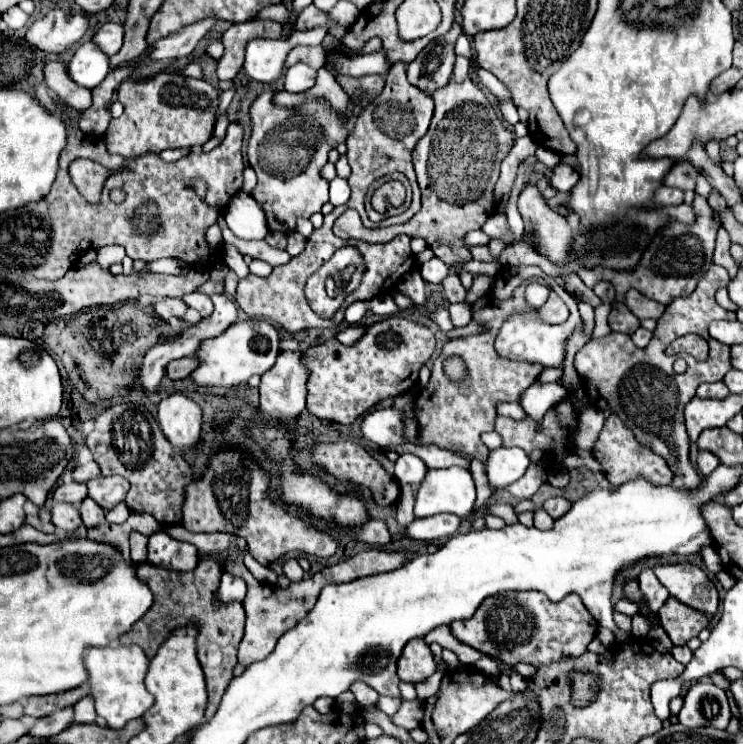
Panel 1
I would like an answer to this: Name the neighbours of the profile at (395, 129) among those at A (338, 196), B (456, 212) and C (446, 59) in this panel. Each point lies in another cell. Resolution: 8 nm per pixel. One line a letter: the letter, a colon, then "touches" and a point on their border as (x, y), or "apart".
A: touches (349, 197)
B: touches (415, 178)
C: touches (413, 83)

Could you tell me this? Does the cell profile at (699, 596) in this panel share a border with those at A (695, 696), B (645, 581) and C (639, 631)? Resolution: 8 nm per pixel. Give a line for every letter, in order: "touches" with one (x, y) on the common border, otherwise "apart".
A: apart
B: touches (661, 583)
C: apart

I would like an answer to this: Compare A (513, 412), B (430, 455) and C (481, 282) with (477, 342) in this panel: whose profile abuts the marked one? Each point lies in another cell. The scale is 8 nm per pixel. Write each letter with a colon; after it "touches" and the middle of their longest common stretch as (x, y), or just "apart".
A: touches (504, 402)
B: touches (446, 449)
C: touches (480, 297)

